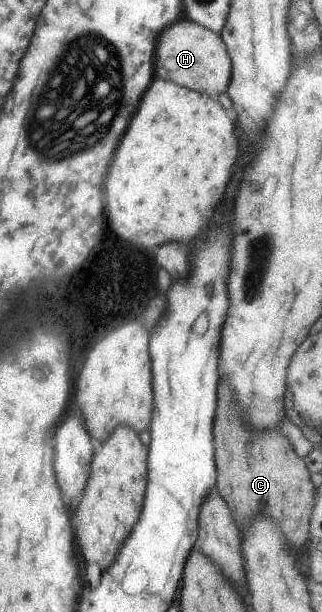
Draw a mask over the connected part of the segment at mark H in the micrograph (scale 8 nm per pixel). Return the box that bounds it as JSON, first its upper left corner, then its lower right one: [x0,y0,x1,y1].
[155,21,232,97]

